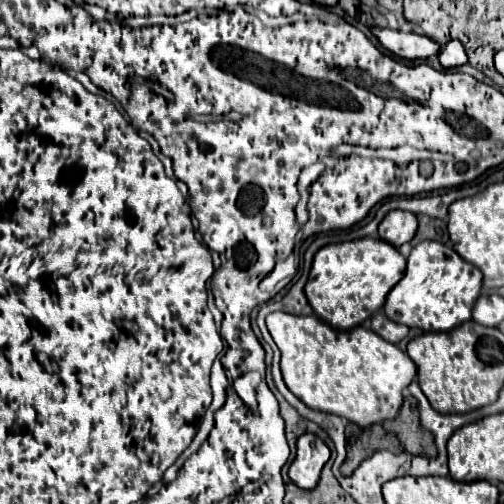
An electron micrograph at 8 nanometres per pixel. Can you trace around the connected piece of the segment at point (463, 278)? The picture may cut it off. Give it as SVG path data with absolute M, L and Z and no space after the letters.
M431 240L421 242L407 258L405 276L387 294L385 314L409 328L421 328L423 332L447 332L471 320L473 304L481 292L481 280L483 274L479 268L465 262L453 248Z

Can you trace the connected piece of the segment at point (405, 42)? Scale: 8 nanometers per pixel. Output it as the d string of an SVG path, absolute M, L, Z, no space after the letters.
M371 26L371 32L381 42L383 48L405 60L425 60L437 54L441 48L431 38L415 32L401 32L401 30L389 30L379 26Z

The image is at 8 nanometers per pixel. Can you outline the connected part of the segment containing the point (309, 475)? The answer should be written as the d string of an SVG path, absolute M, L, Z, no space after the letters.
M303 434L297 440L297 456L289 468L289 478L299 488L311 488L319 480L321 468L331 458L329 446L315 434Z

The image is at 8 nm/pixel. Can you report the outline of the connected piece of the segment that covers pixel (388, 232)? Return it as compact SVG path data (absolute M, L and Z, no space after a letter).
M391 210L379 224L381 240L391 242L393 246L401 246L409 242L417 232L417 216L413 212Z

